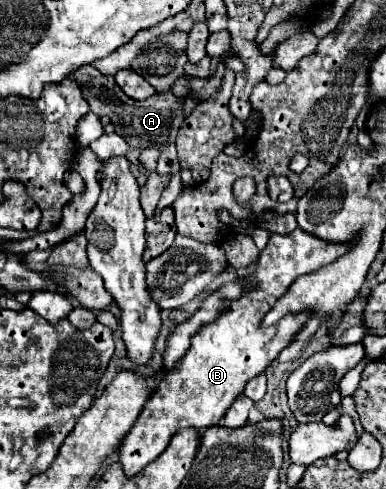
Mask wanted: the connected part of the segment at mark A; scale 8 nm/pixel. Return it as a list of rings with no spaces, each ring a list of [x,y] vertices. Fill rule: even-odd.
[[[84,65],[78,67],[76,71],[72,71],[68,75],[68,79],[72,79],[84,99],[90,105],[90,111],[96,113],[98,117],[110,117],[110,123],[114,125],[114,131],[132,147],[132,149],[158,149],[160,151],[160,159],[158,159],[158,171],[162,173],[178,173],[180,171],[180,163],[176,159],[176,135],[186,119],[184,115],[184,105],[186,99],[176,97],[172,91],[170,93],[156,93],[146,101],[136,101],[128,95],[124,95],[124,91],[116,85],[114,77],[110,75],[102,75],[100,71],[96,71],[96,67],[92,65]]]

